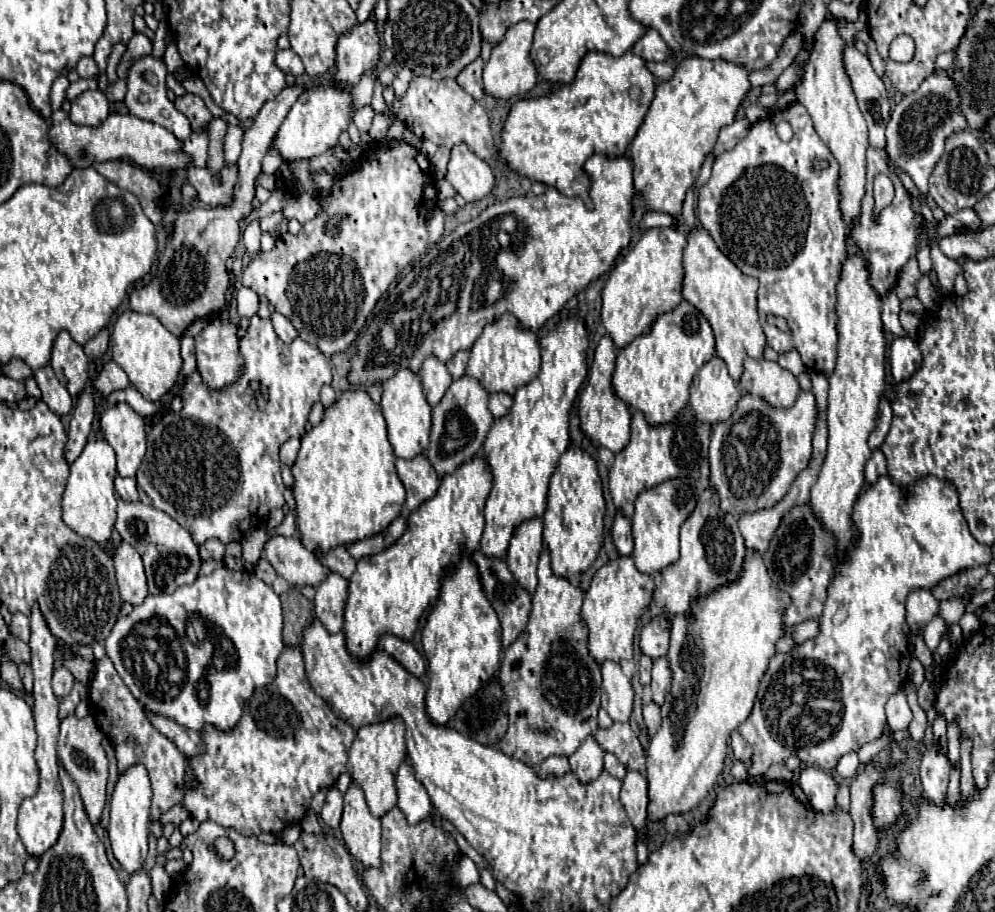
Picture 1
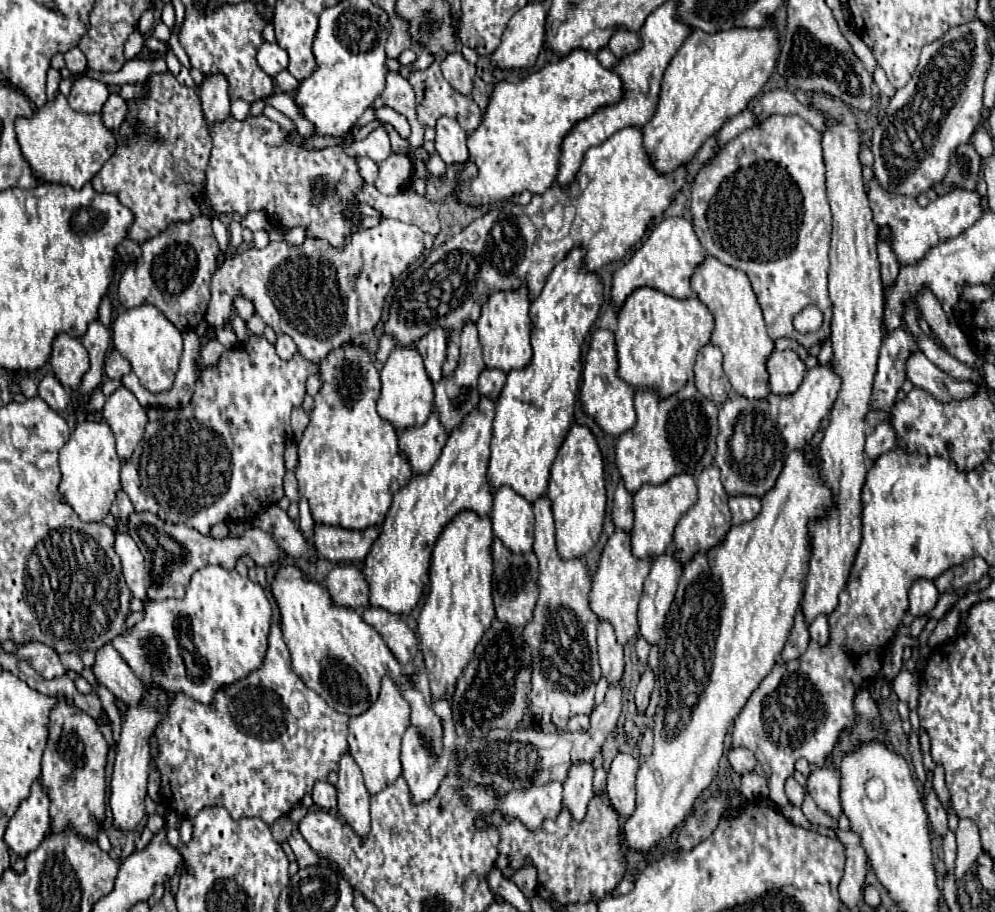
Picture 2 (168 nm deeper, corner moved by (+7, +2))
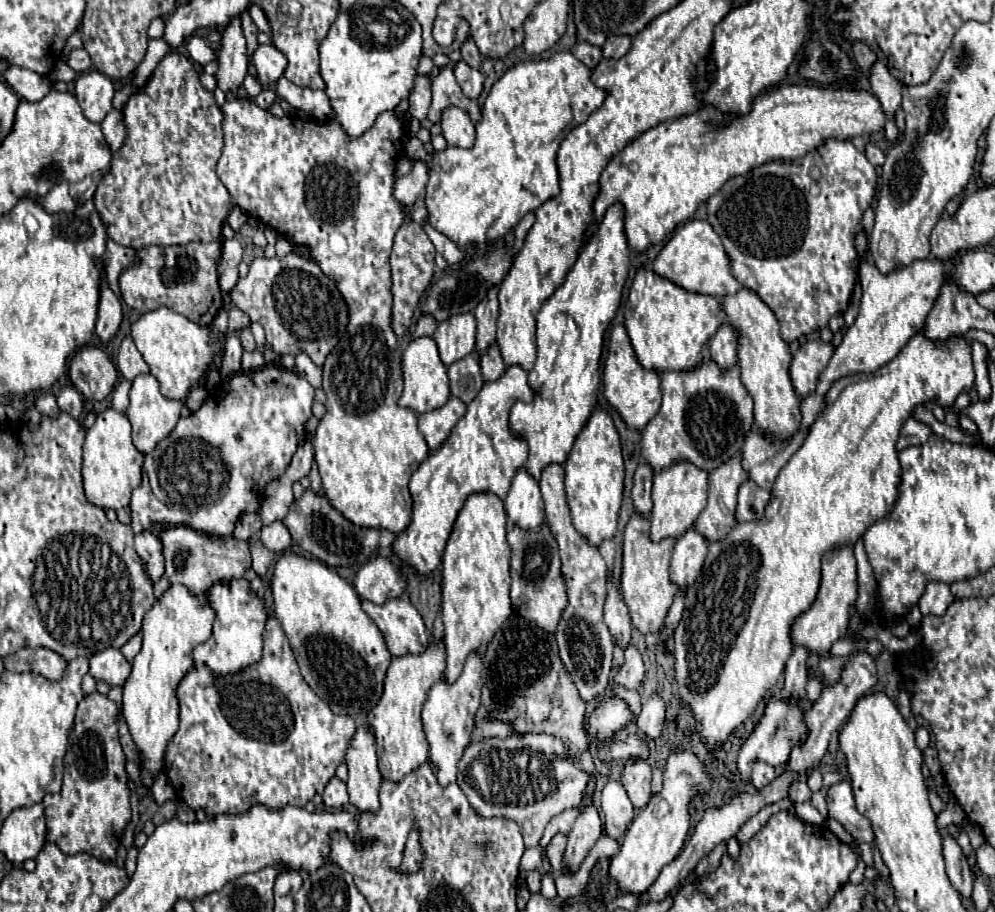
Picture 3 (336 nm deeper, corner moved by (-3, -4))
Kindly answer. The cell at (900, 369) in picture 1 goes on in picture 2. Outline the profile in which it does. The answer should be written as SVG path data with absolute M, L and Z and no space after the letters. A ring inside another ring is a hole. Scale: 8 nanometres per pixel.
M921 351L913 353L907 361L907 379L927 393L933 393L937 401L961 401L961 397L973 397L977 393L979 383L965 381L965 379L953 379L945 371L941 371L935 363L931 363Z

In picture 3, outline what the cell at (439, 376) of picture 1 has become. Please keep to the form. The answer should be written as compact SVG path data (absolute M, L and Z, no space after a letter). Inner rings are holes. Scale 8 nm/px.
M453 315L451 319L437 325L433 335L439 357L445 367L469 355L475 347L475 317L471 315Z

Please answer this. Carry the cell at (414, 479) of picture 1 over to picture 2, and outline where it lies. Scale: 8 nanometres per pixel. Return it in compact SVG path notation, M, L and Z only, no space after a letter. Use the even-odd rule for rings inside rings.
M435 409L431 411L425 425L399 431L399 447L405 453L405 457L411 461L413 473L429 473L433 463L441 455L445 441L447 433Z

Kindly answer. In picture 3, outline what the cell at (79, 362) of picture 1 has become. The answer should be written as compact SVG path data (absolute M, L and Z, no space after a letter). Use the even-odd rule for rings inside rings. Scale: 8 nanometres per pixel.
M85 345L73 355L69 363L69 377L73 387L83 393L83 397L89 401L101 401L111 393L117 381L117 371L105 351Z

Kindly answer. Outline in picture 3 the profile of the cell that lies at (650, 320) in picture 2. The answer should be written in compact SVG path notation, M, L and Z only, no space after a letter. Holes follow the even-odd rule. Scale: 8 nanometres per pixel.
M649 267L637 271L637 277L629 291L629 299L625 303L625 329L631 339L635 357L643 369L663 373L663 371L691 371L699 367L703 363L703 347L709 343L709 339L717 333L717 329L723 323L725 323L725 313L717 297L689 293L671 283L669 279L655 275Z

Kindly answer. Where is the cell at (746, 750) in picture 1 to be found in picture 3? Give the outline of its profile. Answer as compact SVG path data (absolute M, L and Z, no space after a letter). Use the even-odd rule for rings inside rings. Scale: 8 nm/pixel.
M757 761L753 765L751 771L751 783L755 785L755 789L763 789L767 783L771 783L775 779L775 769L763 761Z

